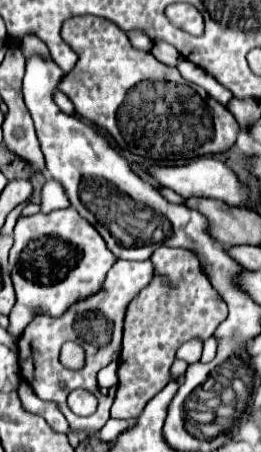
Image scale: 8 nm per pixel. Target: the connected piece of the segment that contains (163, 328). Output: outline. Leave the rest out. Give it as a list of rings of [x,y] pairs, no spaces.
[[[157,247],[151,259],[153,265],[157,265],[157,273],[165,275],[175,287],[155,287],[153,281],[129,305],[125,315],[123,351],[119,357],[119,387],[111,407],[113,419],[135,421],[149,399],[153,399],[169,383],[177,349],[193,337],[211,337],[217,325],[227,317],[227,303],[221,295],[217,295],[209,277],[201,271],[201,261],[193,251]]]

